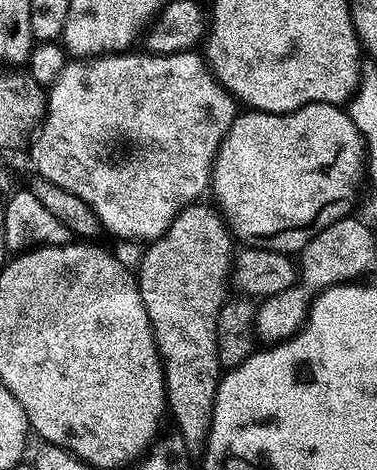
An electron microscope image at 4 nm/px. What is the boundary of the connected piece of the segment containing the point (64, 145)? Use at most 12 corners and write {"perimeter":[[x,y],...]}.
{"perimeter":[[197,51],[66,63],[45,182],[153,242],[236,102]]}

